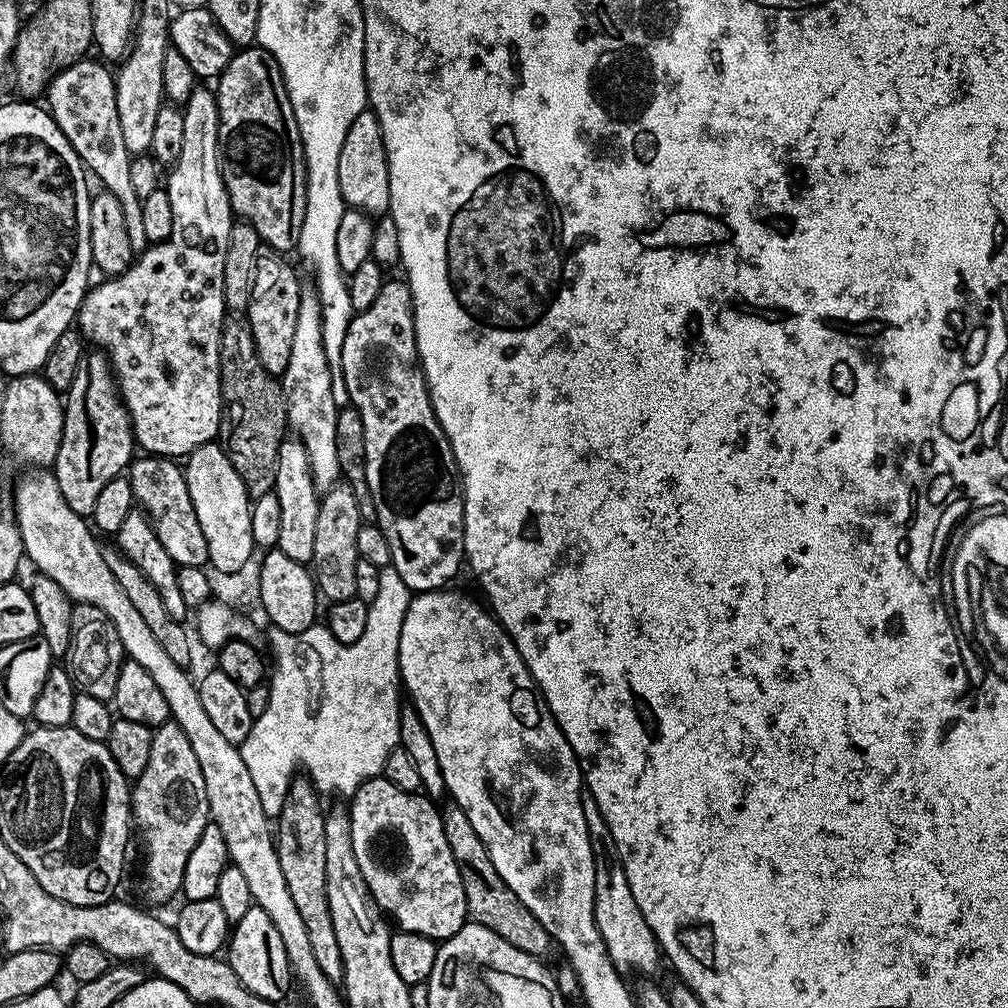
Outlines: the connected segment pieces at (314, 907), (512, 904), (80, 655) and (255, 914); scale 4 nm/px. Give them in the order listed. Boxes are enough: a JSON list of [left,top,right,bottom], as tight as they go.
[[274,779,344,986],[442,802,553,958],[66,604,124,703],[226,906,294,1002]]

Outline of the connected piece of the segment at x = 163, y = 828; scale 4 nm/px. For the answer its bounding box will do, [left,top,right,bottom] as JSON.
[130,722,210,904]

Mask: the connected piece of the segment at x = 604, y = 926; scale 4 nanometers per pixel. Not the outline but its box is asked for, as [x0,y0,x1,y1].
[580,791,662,978]

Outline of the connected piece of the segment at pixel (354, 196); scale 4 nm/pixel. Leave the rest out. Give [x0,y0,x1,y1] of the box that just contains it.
[338,110,390,218]

